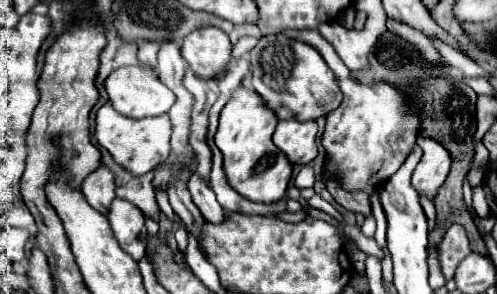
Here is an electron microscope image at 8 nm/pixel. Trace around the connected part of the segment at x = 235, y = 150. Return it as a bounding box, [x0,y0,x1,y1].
[214,86,292,202]

